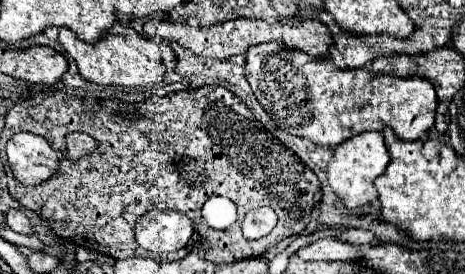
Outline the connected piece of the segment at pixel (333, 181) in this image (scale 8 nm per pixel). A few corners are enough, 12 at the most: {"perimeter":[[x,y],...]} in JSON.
{"perimeter":[[367,131],[335,147],[331,189],[355,209],[377,197],[389,153]]}

